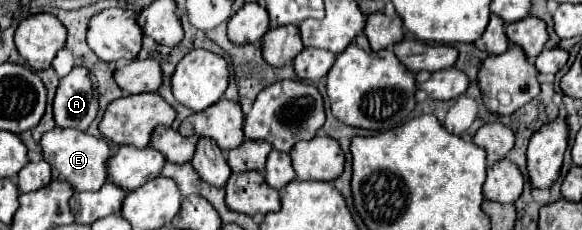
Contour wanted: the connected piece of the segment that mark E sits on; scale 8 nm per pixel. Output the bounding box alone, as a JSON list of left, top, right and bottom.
[41,128,111,192]

